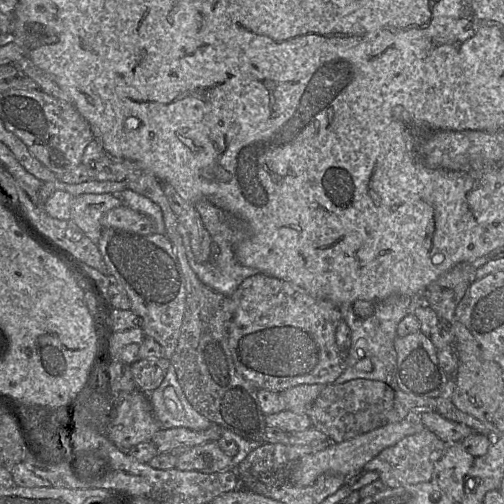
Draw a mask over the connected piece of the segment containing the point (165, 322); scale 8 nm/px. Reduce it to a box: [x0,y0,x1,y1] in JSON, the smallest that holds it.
[97,228,186,359]

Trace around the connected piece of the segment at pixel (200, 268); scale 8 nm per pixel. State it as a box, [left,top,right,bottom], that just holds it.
[176,220,260,297]

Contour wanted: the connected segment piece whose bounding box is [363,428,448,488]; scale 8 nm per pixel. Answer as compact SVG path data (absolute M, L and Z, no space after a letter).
M425 428L382 450L365 464L363 470L376 471L379 474L379 480L388 488L429 482L432 480L435 464L443 456L447 446L448 444L435 433Z

